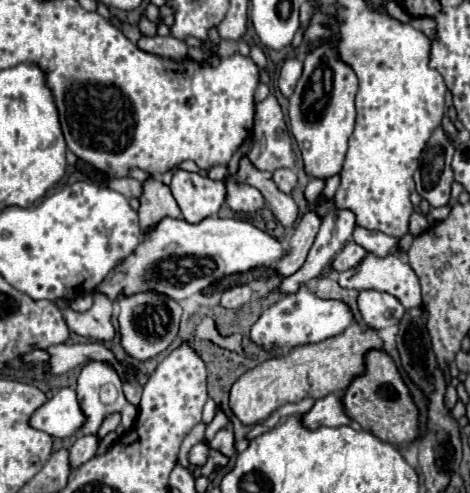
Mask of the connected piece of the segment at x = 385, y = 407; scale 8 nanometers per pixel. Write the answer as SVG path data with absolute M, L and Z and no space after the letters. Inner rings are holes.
M384 350L366 352L364 374L356 376L348 384L348 388L342 394L342 404L350 420L358 422L366 432L372 432L376 438L392 446L410 444L418 436L418 410L396 370L396 364Z

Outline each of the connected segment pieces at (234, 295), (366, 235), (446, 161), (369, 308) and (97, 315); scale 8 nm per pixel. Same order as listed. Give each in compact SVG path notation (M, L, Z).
M244 284L244 286L234 286L234 288L230 288L230 290L226 290L226 292L222 294L220 306L238 310L238 308L242 308L250 298L252 298L250 286L246 286L246 284Z
M356 226L352 232L352 240L360 244L366 252L376 256L388 256L388 252L398 252L398 240L392 236L384 236L382 232L372 232L368 228Z
M436 128L426 144L426 152L420 156L420 166L414 174L418 194L430 202L432 208L444 206L450 202L452 178L452 160L454 144L444 128Z
M362 290L358 296L358 310L360 310L366 326L375 330L383 341L383 349L387 353L395 351L398 320L406 312L404 306L386 292Z
M94 294L94 304L88 312L78 314L70 308L64 310L66 322L70 326L70 330L74 330L80 336L86 336L90 340L100 340L100 342L108 342L116 336L116 328L112 326L112 302L106 296Z

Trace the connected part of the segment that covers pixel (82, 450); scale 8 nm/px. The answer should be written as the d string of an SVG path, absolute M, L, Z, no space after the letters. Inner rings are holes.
M78 436L74 446L70 448L70 468L76 470L84 462L88 462L98 448L98 438L96 436Z

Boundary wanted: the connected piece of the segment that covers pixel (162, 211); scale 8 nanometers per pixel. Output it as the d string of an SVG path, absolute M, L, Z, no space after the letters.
M148 176L142 182L142 196L140 196L140 228L146 232L156 222L160 222L164 216L180 218L180 208L170 192L170 186L166 186L162 180L156 180L154 176Z

